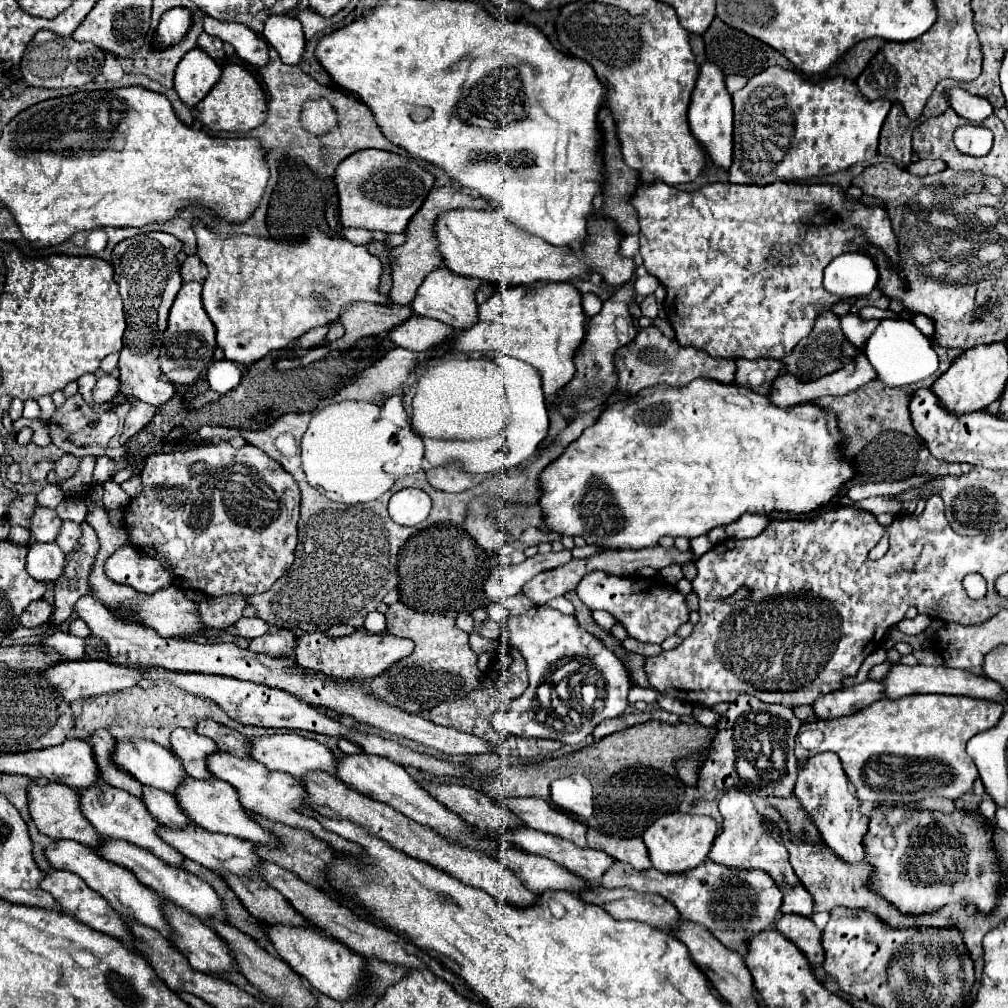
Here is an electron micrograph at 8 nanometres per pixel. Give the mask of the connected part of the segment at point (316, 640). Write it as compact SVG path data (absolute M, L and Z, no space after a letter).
M310 632L298 638L298 648L296 648L296 662L308 670L322 672L326 676L334 678L374 678L388 670L388 666L394 666L398 660L406 658L412 654L414 642L408 638L398 638L388 632L384 634L366 634L366 632L356 632L352 636L344 638L328 638L324 632Z

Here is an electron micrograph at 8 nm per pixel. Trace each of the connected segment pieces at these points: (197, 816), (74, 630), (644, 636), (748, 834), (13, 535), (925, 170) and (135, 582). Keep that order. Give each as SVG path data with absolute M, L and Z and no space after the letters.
M210 776L208 780L186 778L186 782L178 788L176 798L180 802L180 808L204 830L212 830L218 834L230 834L230 836L244 838L254 844L262 844L262 846L272 846L272 834L268 834L266 830L260 830L254 818L248 818L248 812L240 806L240 796L224 780L216 776Z
M79 618L71 620L68 624L68 627L69 633L74 636L85 638L91 634L91 630L88 628L86 623Z
M590 572L582 578L576 588L576 594L590 610L606 610L610 612L626 630L628 636L640 642L664 642L664 638L676 634L678 626L688 622L688 606L684 596L678 590L662 586L660 582L648 580L648 586L636 578L620 578L610 576L606 572Z
M728 790L720 798L718 808L720 808L720 814L724 818L724 824L722 824L722 832L714 840L714 846L708 854L708 858L712 862L718 862L718 864L724 864L724 866L730 866L730 868L760 868L760 870L766 870L776 880L778 888L784 894L784 902L782 902L780 912L782 914L800 914L800 916L812 918L814 902L812 902L810 892L804 886L800 886L800 880L796 878L796 874L790 866L788 850L782 844L782 840L776 838L776 836L770 836L762 830L762 824L760 824L762 816L754 810L754 804L748 798L748 794L742 792L742 790Z
M14 526L14 528L10 530L10 536L8 536L8 540L12 540L14 544L28 546L28 542L30 542L30 532L28 532L26 528L22 528L22 526Z
M918 160L908 166L908 172L914 176L926 176L926 174L940 172L944 168L946 168L946 164L942 160Z
M120 546L106 560L106 576L124 586L132 586L138 592L156 592L172 584L170 572L162 568L156 558L150 558L132 546Z

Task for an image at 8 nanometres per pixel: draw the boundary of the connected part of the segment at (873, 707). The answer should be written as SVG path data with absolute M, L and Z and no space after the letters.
M918 694L874 702L850 716L804 722L796 738L796 758L802 754L836 752L860 800L912 802L928 796L958 800L978 778L976 764L966 754L966 742L1000 722L1002 702L970 696Z

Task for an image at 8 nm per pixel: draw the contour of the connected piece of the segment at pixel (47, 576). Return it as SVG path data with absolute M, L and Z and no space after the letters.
M36 542L28 546L26 572L40 582L54 582L64 572L64 552L56 542Z

